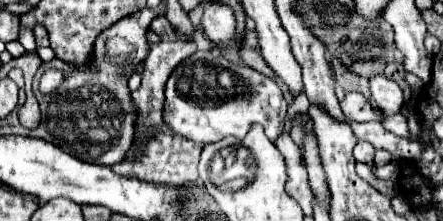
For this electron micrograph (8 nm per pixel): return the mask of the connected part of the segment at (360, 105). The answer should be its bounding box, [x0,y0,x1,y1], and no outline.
[341,92,379,122]

